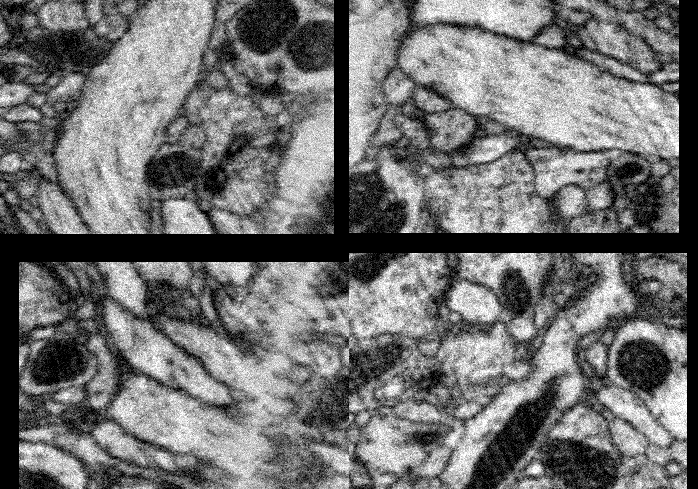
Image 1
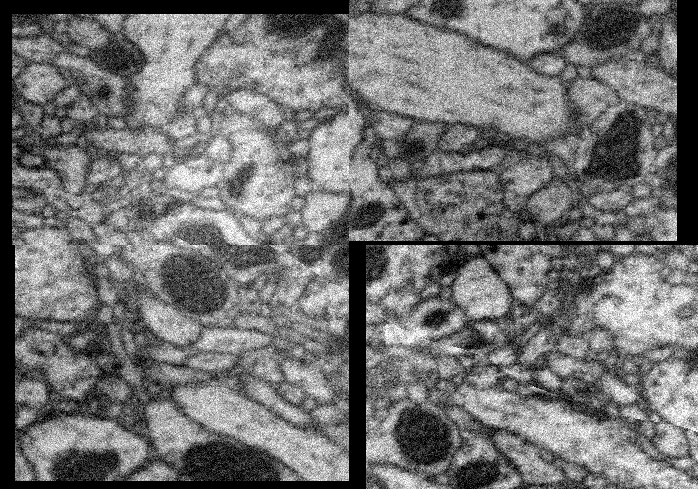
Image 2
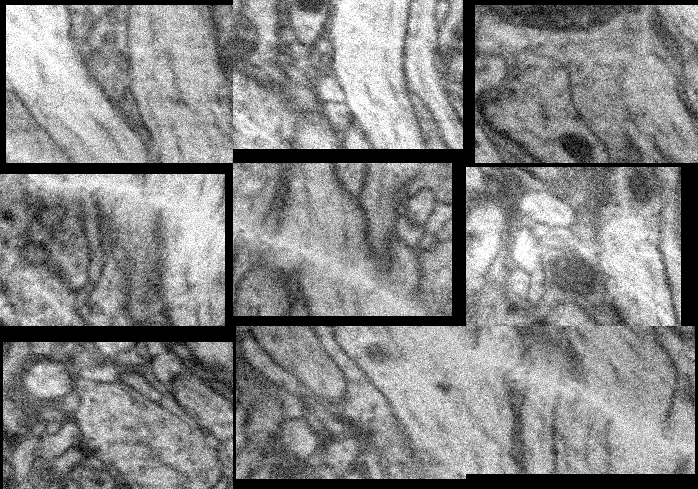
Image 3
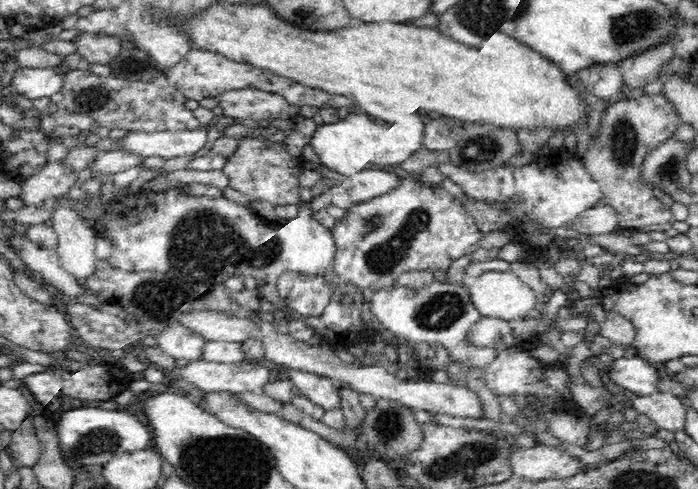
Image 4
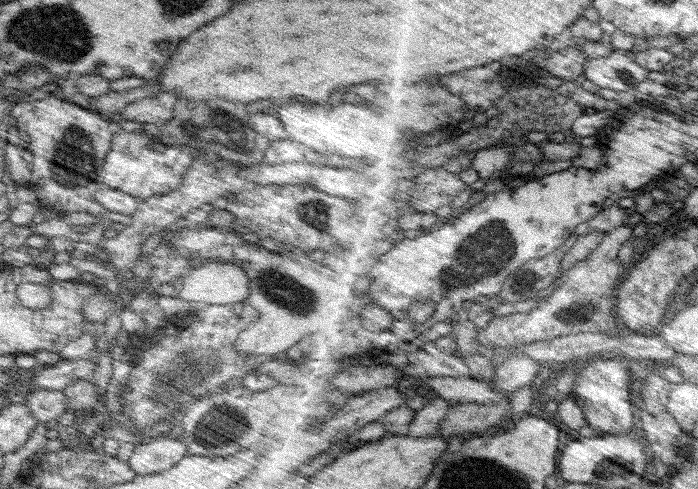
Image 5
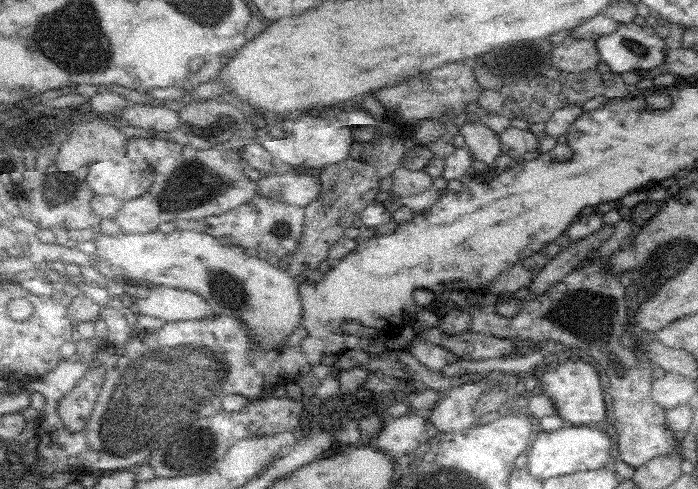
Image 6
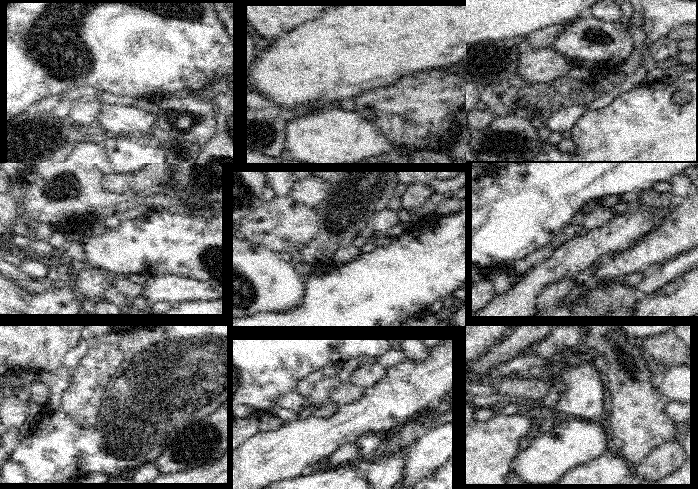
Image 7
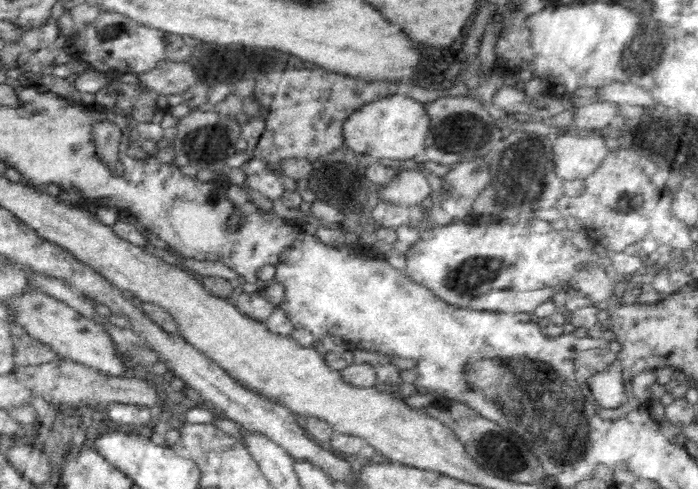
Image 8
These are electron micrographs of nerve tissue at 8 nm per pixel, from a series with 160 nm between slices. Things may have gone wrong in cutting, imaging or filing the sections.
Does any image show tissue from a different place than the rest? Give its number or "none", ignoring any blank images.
3

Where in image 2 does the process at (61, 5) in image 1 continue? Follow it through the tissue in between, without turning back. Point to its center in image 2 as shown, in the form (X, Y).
(86, 32)

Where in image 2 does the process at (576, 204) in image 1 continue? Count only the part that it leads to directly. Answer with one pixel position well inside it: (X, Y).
(552, 204)

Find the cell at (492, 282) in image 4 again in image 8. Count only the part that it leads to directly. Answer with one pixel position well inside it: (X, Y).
(509, 302)

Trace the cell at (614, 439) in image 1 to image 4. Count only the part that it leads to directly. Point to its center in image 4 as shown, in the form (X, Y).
(666, 410)

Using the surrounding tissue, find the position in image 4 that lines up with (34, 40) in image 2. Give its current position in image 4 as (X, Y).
(26, 45)

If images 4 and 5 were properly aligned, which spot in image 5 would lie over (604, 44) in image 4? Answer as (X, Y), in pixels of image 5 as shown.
(92, 46)

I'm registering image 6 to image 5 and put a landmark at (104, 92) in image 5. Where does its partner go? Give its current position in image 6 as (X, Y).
(131, 99)

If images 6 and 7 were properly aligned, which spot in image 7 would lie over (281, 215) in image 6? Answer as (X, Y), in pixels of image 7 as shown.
(298, 222)

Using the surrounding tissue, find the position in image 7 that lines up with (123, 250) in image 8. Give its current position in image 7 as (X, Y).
(580, 239)

